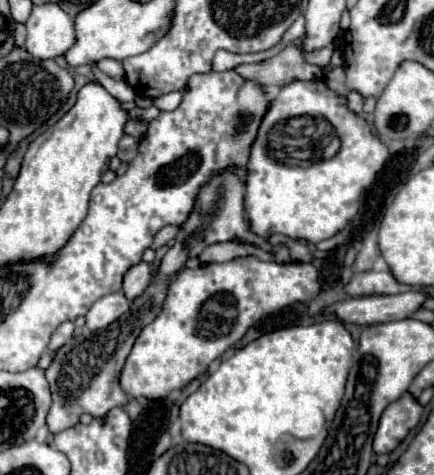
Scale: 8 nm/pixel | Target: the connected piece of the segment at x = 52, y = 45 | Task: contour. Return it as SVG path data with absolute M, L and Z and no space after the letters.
M35 4L25 26L25 50L41 60L61 56L75 42L73 20L57 4Z

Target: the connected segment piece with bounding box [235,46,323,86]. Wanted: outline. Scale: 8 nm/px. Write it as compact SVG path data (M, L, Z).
M289 46L287 50L279 52L271 60L259 64L241 64L235 68L235 72L239 76L245 76L245 80L257 80L263 86L265 84L283 86L295 78L311 80L323 76L319 66L307 64L303 56L295 56L295 46Z

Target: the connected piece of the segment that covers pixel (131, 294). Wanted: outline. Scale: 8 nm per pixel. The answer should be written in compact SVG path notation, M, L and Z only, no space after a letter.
M139 262L133 268L129 268L129 272L125 272L123 276L123 294L127 296L127 300L135 300L149 284L149 278L151 272L147 262Z

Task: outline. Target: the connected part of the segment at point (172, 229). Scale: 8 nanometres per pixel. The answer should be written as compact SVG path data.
M165 226L165 228L161 228L157 234L155 234L155 240L153 240L153 244L151 244L151 248L153 250L157 250L159 246L163 246L163 244L167 244L169 240L173 240L175 238L175 234L177 234L177 226Z

